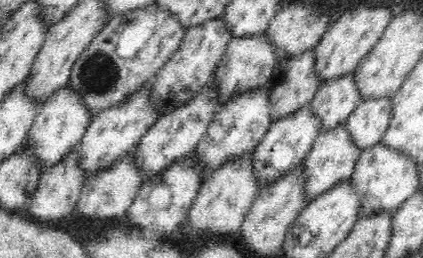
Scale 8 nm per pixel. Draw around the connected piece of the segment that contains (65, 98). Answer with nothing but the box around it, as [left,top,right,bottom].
[25,85,91,171]

